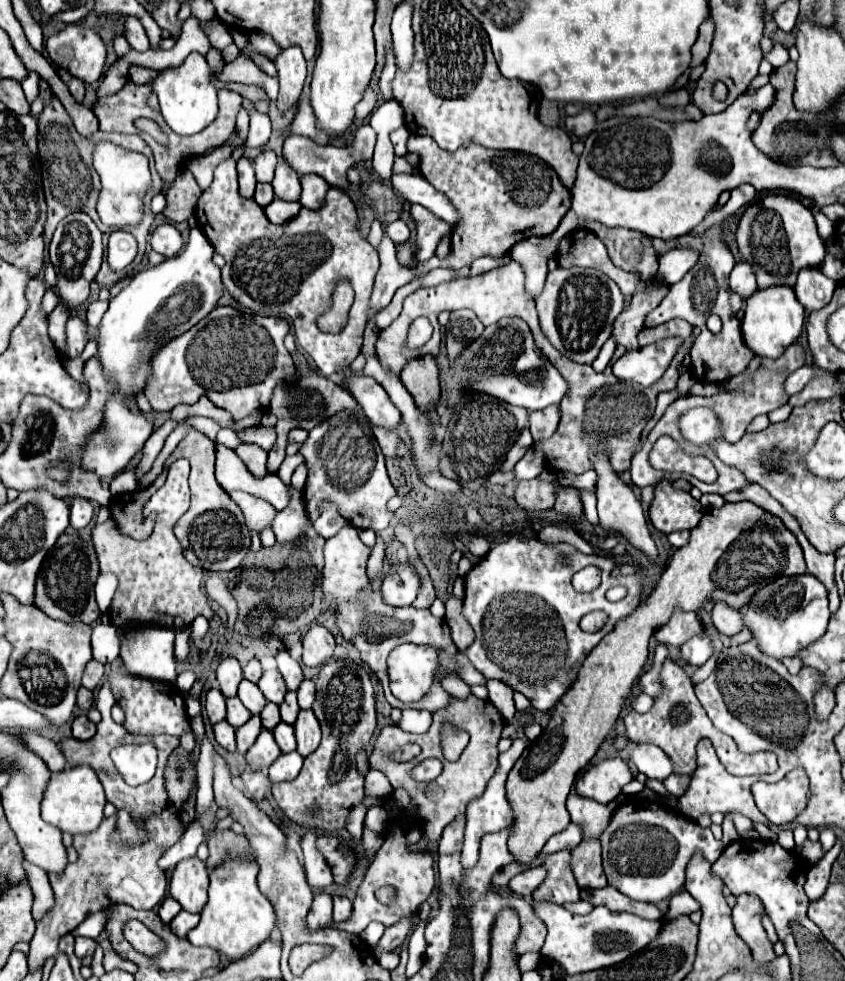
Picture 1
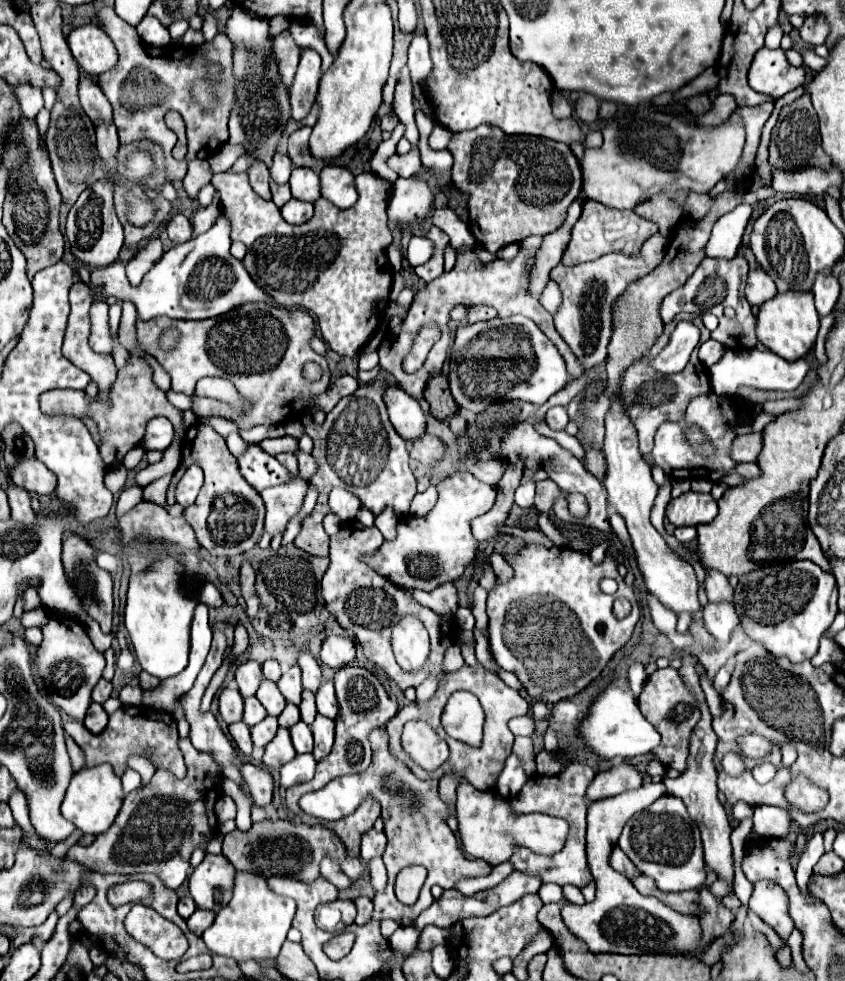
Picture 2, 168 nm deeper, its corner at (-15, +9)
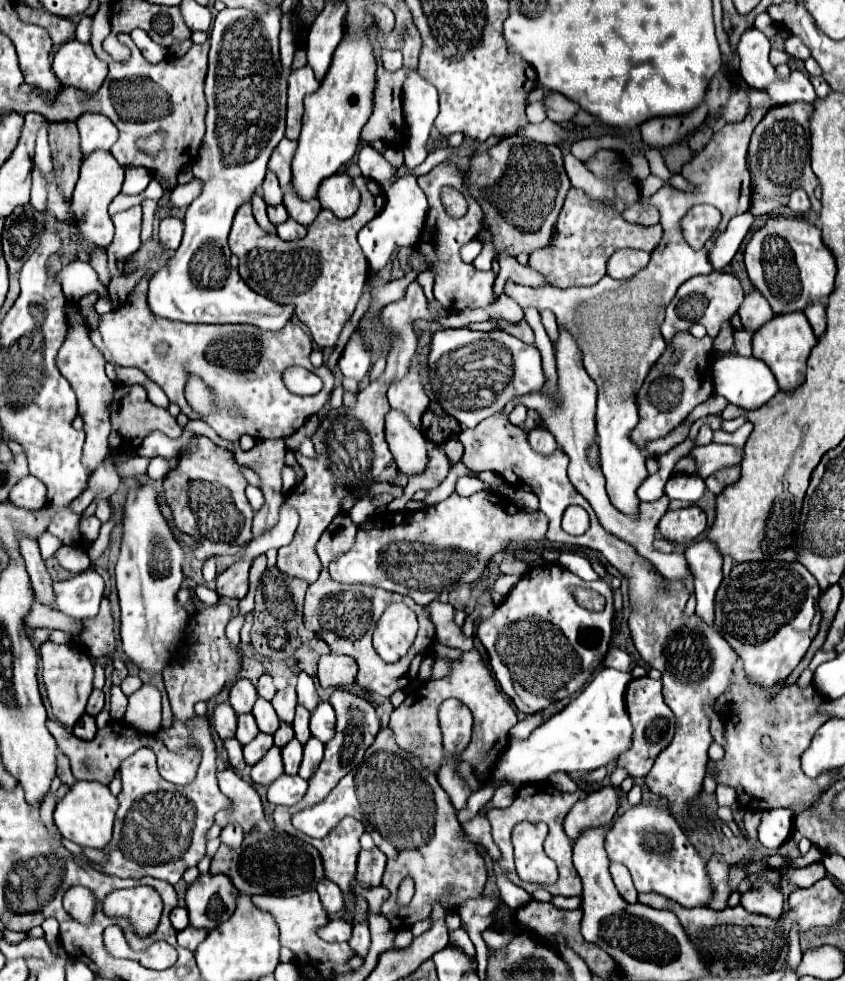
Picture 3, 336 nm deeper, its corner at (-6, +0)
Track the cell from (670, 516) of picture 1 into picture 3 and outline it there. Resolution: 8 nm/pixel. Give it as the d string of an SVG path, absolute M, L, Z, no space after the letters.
M697 505L667 511L659 521L661 535L673 543L687 543L691 539L697 539L697 535L701 535L705 527L707 527L705 513Z

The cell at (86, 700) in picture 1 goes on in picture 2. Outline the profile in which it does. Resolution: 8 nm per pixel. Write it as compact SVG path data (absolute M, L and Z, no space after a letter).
M100 680L100 682L96 684L94 692L92 692L92 700L104 704L104 702L110 698L110 694L112 694L112 684L110 684L108 680Z

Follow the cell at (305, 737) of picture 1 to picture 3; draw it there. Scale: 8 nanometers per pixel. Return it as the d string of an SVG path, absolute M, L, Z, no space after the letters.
M311 737L305 743L305 753L303 753L303 761L301 761L299 775L303 779L309 779L315 773L315 769L319 767L321 759L323 759L323 743L317 737Z

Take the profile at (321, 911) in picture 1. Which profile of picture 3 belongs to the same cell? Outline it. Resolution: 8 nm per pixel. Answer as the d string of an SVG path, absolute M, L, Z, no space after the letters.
M331 919L327 925L317 929L317 935L323 941L349 941L351 937L351 923L345 919Z

